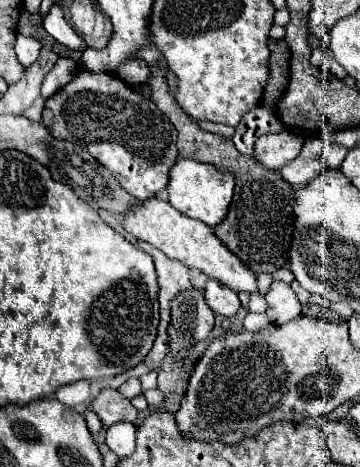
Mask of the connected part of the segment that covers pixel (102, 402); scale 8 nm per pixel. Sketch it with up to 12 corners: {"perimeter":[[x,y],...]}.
{"perimeter":[[102,389],[92,411],[104,427],[134,423],[138,409],[116,389]]}

